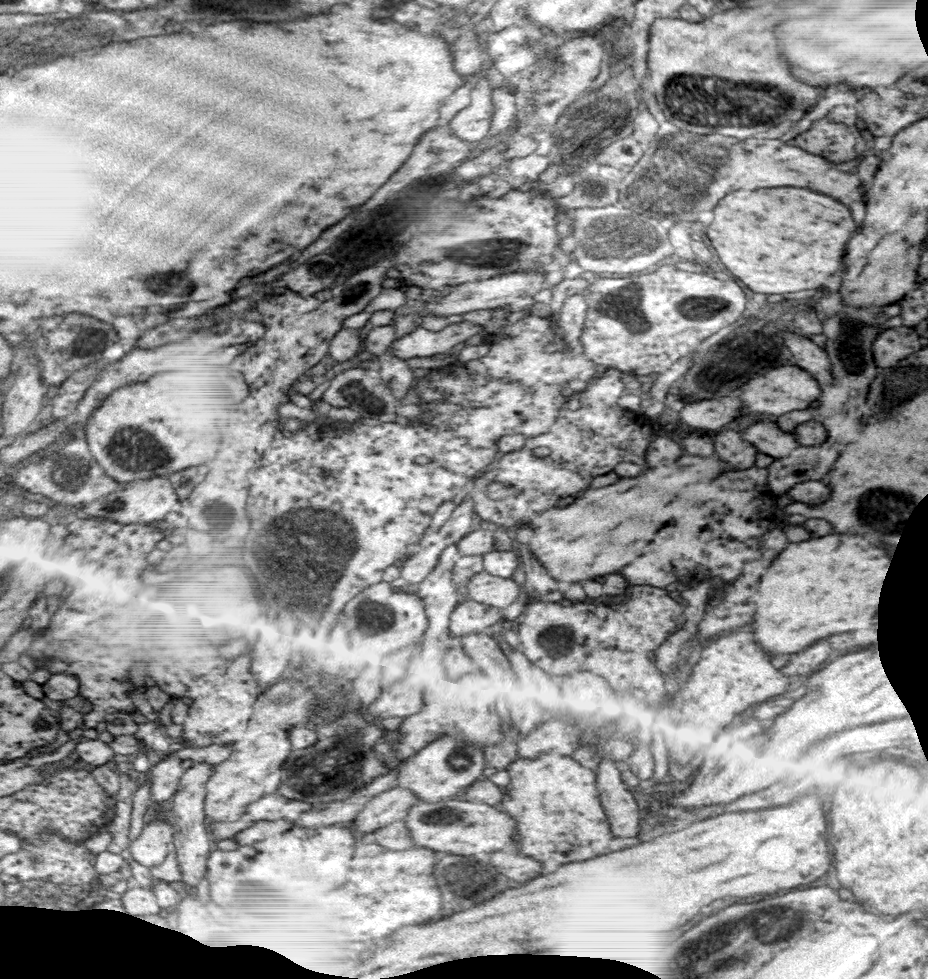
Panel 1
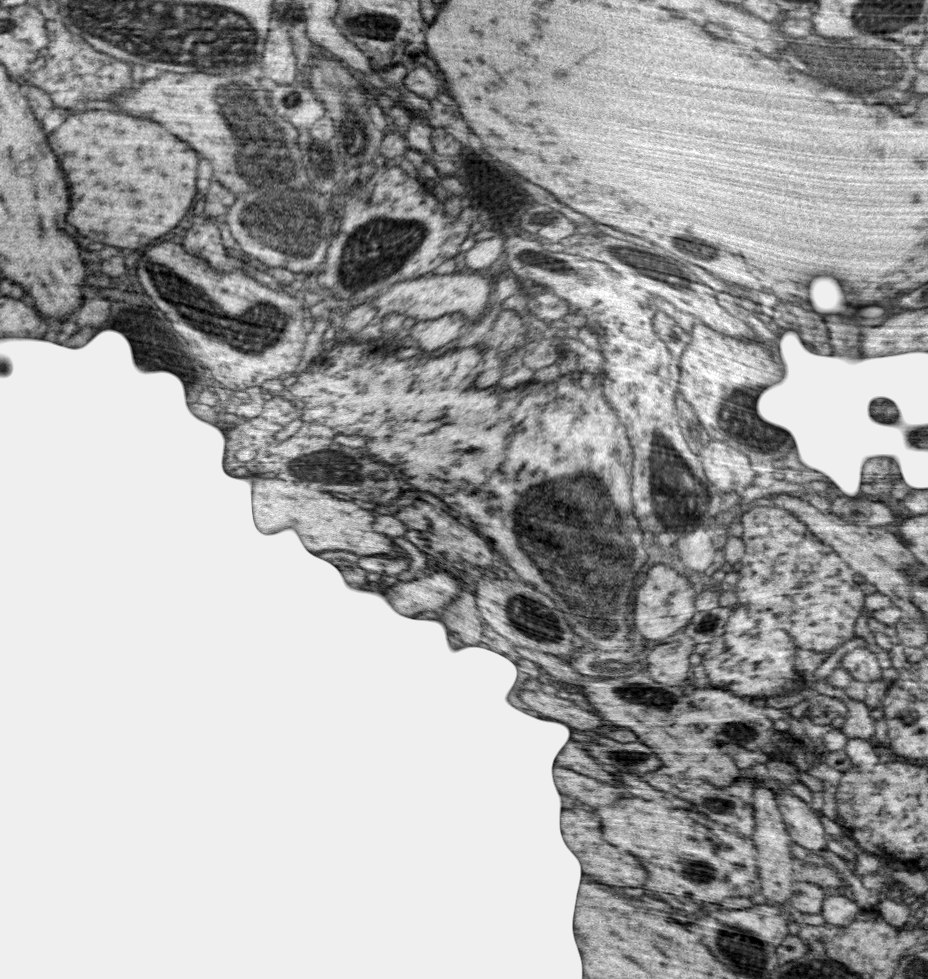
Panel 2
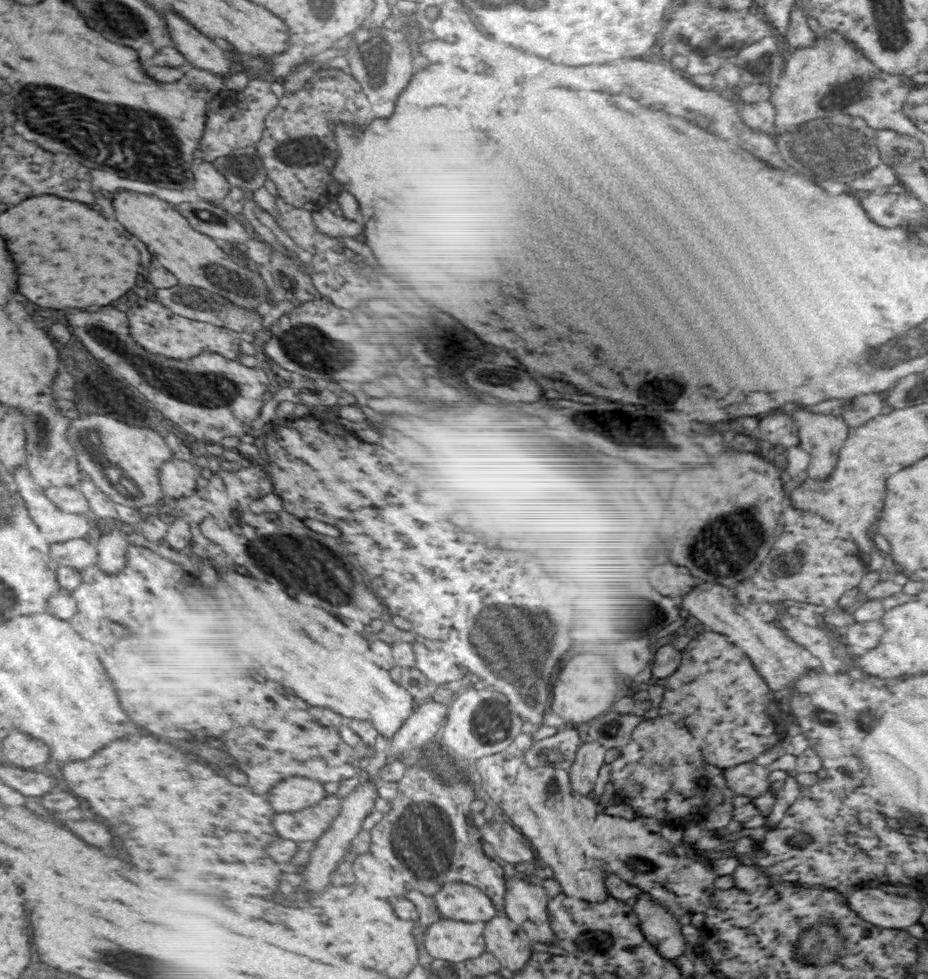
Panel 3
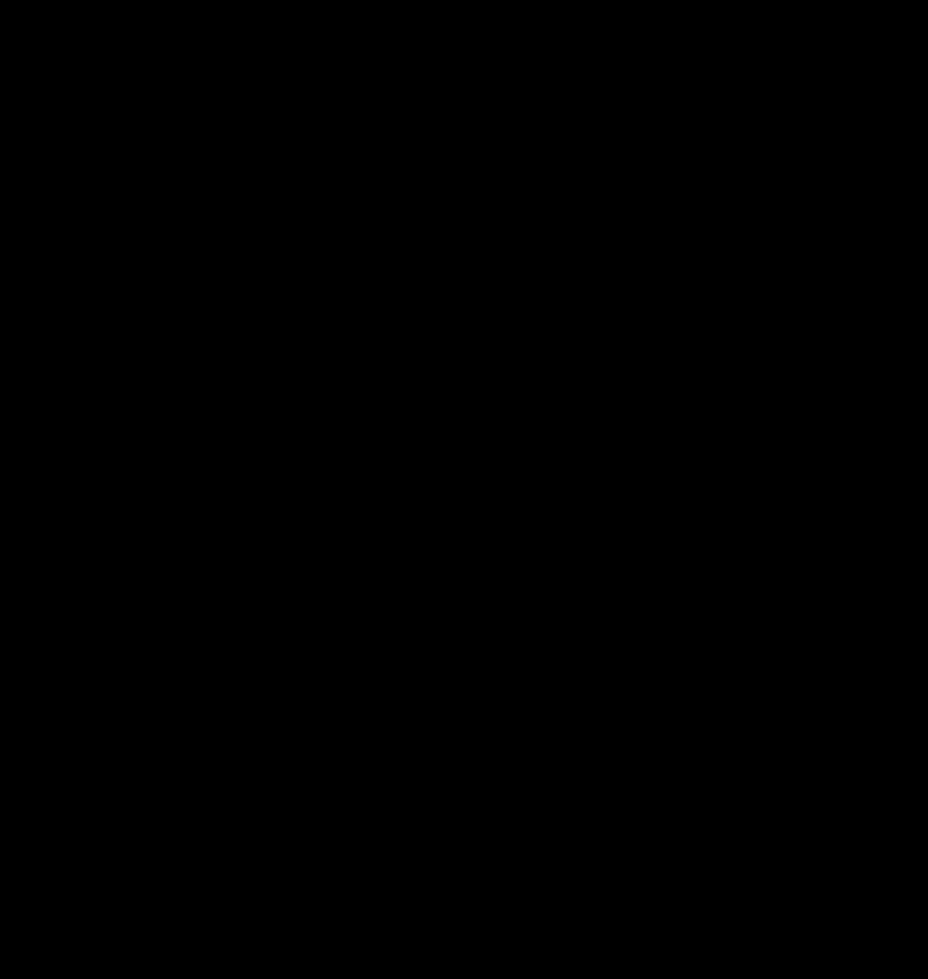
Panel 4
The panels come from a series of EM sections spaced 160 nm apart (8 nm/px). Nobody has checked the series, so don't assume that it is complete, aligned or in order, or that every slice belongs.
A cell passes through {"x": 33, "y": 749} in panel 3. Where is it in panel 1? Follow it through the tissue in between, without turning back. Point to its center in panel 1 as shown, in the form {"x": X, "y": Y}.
{"x": 800, "y": 664}

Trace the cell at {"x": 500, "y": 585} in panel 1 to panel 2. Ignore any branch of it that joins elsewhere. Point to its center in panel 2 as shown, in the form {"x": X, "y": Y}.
{"x": 388, "y": 565}

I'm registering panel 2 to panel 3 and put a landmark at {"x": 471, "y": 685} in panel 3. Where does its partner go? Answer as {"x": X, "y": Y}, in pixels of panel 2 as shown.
{"x": 512, "y": 578}

